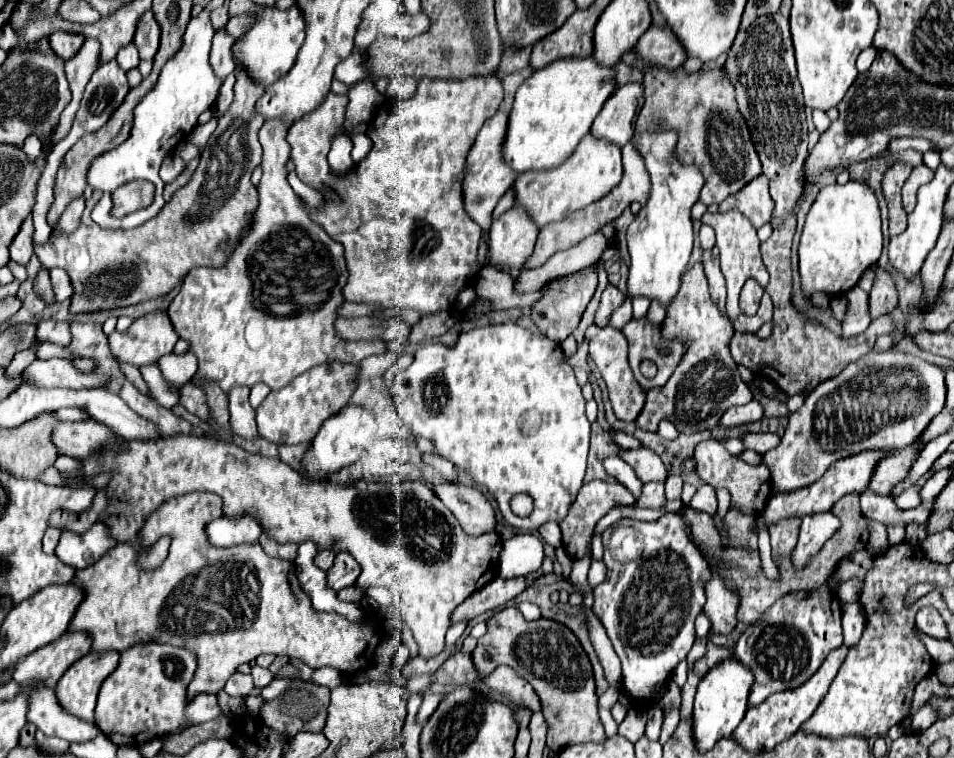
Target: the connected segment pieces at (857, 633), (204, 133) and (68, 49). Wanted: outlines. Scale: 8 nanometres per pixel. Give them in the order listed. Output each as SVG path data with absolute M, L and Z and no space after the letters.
M847 603L843 607L843 645L855 647L865 629L865 613L859 603Z
M211 117L211 121L207 121L205 125L197 125L195 131L191 133L191 143L197 145L197 147L205 147L205 143L209 141L211 133L215 131L215 127L217 127L217 119L215 117Z
M55 31L55 33L49 37L49 41L51 41L51 49L53 49L61 59L69 59L69 57L73 57L73 55L79 51L79 47L81 47L81 43L85 41L85 37L79 35L79 33Z

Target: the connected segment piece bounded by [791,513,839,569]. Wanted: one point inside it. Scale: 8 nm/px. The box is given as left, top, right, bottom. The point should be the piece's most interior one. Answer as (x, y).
(815, 529)

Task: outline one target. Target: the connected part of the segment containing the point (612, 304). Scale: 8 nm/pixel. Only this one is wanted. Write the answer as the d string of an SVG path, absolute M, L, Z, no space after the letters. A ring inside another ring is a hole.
M609 283L607 289L603 291L601 305L599 305L597 313L595 313L595 323L597 323L599 327L605 327L605 325L607 325L607 319L609 319L609 315L611 315L611 311L617 309L617 307L623 303L623 299L625 299L625 295L623 295L615 285Z

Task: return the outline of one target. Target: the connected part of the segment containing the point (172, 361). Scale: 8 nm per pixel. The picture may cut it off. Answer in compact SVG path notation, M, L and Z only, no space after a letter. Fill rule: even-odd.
M191 351L183 353L183 355L169 353L169 355L161 357L157 361L157 365L163 373L163 379L173 387L181 387L181 383L187 383L197 371L197 359Z

